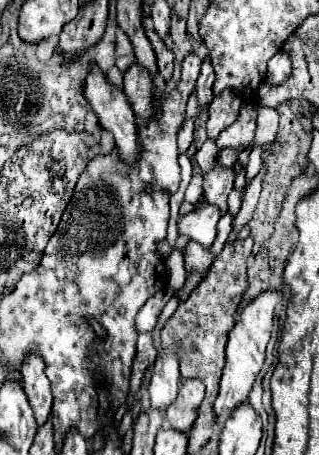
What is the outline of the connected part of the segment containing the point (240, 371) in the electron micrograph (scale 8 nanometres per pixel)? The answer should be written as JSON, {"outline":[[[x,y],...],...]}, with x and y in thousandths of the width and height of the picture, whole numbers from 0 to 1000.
{"outline":[[[828,637],[815,642],[790,664],[777,664],[759,686],[740,699],[740,712],[727,721],[727,730],[715,730],[715,756],[708,756],[708,804],[690,831],[690,866],[671,884],[671,901],[683,910],[690,932],[708,923],[708,914],[746,892],[759,888],[796,844],[803,822],[815,818],[821,800],[828,800],[828,769],[834,756],[846,747],[846,730],[853,730],[853,712],[859,712],[859,677],[865,668],[884,659],[884,642],[878,637]]]}

